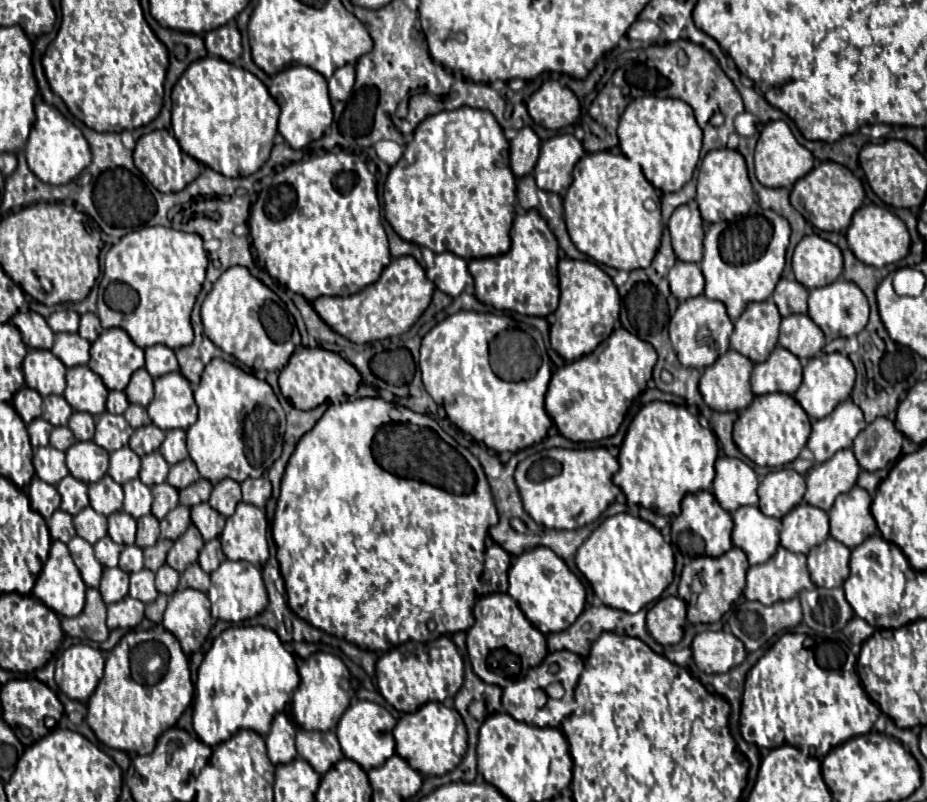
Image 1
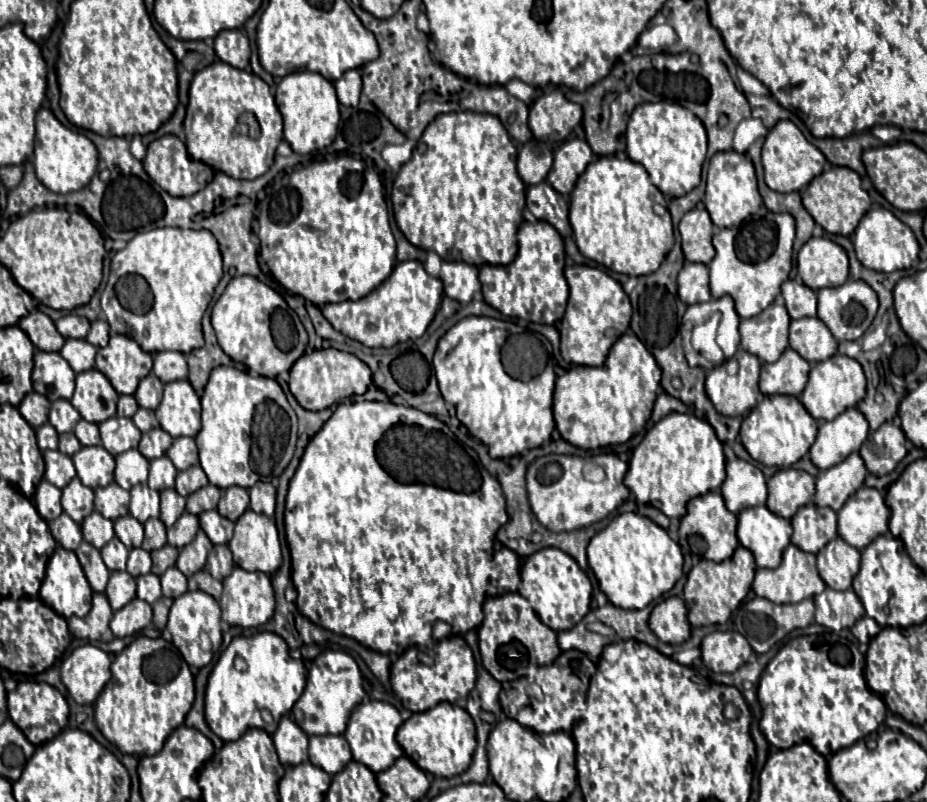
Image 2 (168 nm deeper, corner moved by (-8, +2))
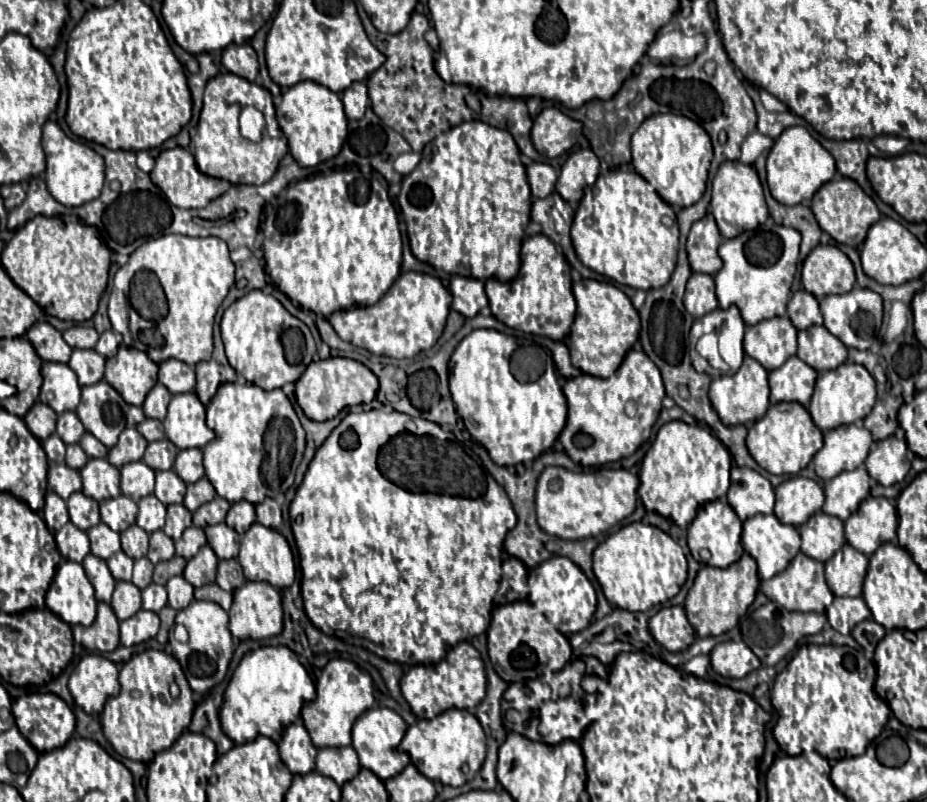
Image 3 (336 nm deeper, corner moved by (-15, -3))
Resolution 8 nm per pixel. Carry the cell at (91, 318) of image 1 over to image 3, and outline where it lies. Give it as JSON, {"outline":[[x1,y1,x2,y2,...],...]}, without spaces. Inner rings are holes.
{"outline":[[105,331,105,333,101,333,101,337,99,337,97,345,95,345,95,351,101,353,103,357,111,357,111,355,117,353,119,343,121,343,119,333,115,333,115,331]]}

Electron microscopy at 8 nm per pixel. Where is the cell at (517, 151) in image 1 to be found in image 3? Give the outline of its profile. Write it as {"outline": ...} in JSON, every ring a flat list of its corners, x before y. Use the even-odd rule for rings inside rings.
{"outline":[[533,161,527,167,527,181,529,181,529,187,531,187,533,197,547,197,555,189,557,173,555,173,555,169,549,163]]}

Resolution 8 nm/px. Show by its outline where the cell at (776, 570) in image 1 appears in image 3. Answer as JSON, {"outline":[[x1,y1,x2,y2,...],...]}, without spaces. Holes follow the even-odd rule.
{"outline":[[797,553,797,557,789,563,789,567,785,571,777,573,775,577,771,577,767,581,761,581,761,591,767,595,769,601,775,601,789,611,803,611,803,613,807,613,807,611,823,613,827,609,827,605,831,605,831,601,833,601,833,593,825,583,823,563,807,557,805,553]]}

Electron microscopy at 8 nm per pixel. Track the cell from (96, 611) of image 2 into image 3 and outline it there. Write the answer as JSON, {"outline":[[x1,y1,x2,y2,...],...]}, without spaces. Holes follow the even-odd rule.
{"outline":[[99,603,97,619,83,633,83,645,101,653,119,647,119,619,111,605]]}

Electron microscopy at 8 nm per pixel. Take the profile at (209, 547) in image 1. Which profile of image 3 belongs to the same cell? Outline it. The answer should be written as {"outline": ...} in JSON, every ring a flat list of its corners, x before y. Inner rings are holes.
{"outline":[[223,559,223,561,219,561,215,583,221,589,227,589,227,591,233,591,233,589,241,587,245,583,245,579,241,575,241,565,235,559]]}

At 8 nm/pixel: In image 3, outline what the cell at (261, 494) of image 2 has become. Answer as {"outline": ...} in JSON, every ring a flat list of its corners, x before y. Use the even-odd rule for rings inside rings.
{"outline":[[267,497,265,501,257,503,255,509,257,509,257,521,261,525,267,525,271,529,279,529,281,527,281,507,279,507,279,503,275,499]]}

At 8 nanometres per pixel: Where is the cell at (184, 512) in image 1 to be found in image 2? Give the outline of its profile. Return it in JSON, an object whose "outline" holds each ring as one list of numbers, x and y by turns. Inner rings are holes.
{"outline":[[184,512,176,524,172,528,168,528,168,544,172,544,174,548,184,548,186,544,190,544,196,536,196,532,200,530,200,524,198,524,198,516,194,514,188,514]]}

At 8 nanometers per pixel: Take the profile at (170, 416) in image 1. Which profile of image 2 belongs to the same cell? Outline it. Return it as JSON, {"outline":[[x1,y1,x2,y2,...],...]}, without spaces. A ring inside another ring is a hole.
{"outline":[[176,380,164,386,164,400,156,410,156,418,162,430,166,430,172,438,178,438,178,436,194,438,200,432,200,398,194,392,194,388,188,384,188,380]]}

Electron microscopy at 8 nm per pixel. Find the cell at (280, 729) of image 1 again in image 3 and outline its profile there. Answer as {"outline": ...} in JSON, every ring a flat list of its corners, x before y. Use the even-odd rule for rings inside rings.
{"outline":[[293,723,285,729,283,739,279,741,279,753,291,773,303,775,315,769,317,747,301,723]]}

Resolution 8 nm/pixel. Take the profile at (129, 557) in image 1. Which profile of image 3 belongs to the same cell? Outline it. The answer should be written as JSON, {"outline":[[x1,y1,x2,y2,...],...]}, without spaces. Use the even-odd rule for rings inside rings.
{"outline":[[147,557,135,559,135,569,133,569,133,583,139,589,145,589,151,583,153,577,153,563]]}

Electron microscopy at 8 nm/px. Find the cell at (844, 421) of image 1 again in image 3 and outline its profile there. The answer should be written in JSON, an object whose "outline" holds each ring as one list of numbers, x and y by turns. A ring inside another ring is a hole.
{"outline":[[859,423,841,425,837,429,827,431,823,449,813,457,815,473,823,481,827,481,839,475,841,471,857,469,859,465,865,463,871,443,873,443,871,433]]}

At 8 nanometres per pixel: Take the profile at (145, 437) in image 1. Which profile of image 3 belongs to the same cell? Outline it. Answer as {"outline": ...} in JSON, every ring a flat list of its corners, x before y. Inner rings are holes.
{"outline":[[159,439,159,441,153,441,147,445,143,461,155,471,157,469,163,471,163,469,171,469,177,453,179,453,179,449,169,439]]}

